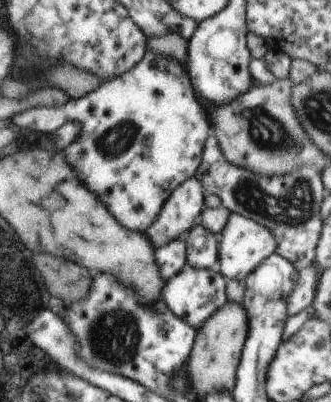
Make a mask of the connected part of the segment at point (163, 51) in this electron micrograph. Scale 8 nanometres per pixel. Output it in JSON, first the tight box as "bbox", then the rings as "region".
{"bbox":[146,31,188,69],"region":[[[169,31],[162,36],[148,36],[146,51],[165,59],[174,59],[185,69],[188,68],[188,40],[181,37],[181,32]]]}

